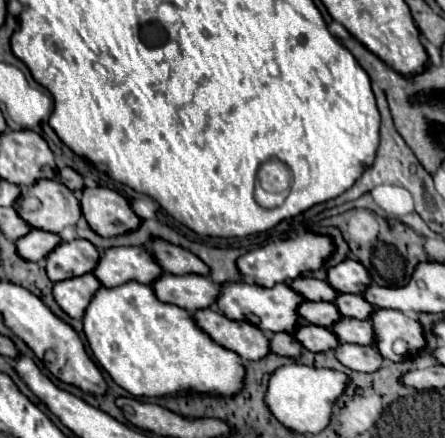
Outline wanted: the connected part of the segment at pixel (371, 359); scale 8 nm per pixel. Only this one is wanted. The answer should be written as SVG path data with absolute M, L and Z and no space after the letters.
M340 343L334 349L334 353L336 353L336 359L352 371L372 373L382 365L382 357L378 357L378 353L374 353L374 347L370 347L370 345Z

